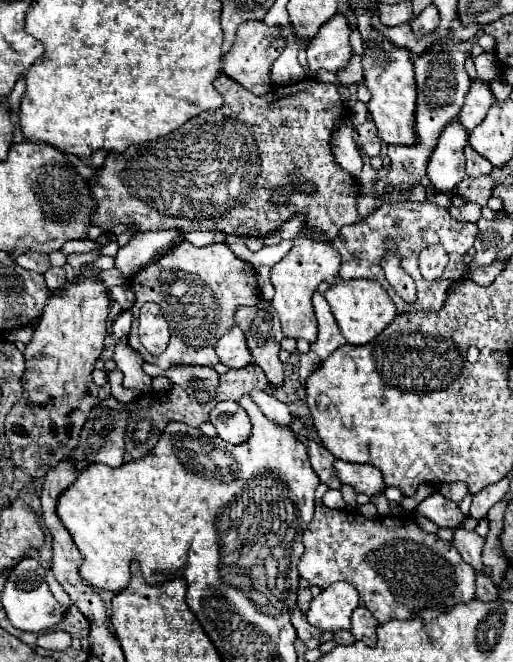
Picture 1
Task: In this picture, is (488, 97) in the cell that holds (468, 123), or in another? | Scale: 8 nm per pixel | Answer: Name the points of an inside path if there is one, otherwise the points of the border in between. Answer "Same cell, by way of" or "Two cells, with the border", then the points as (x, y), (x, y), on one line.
Same cell, by way of (481, 110)

